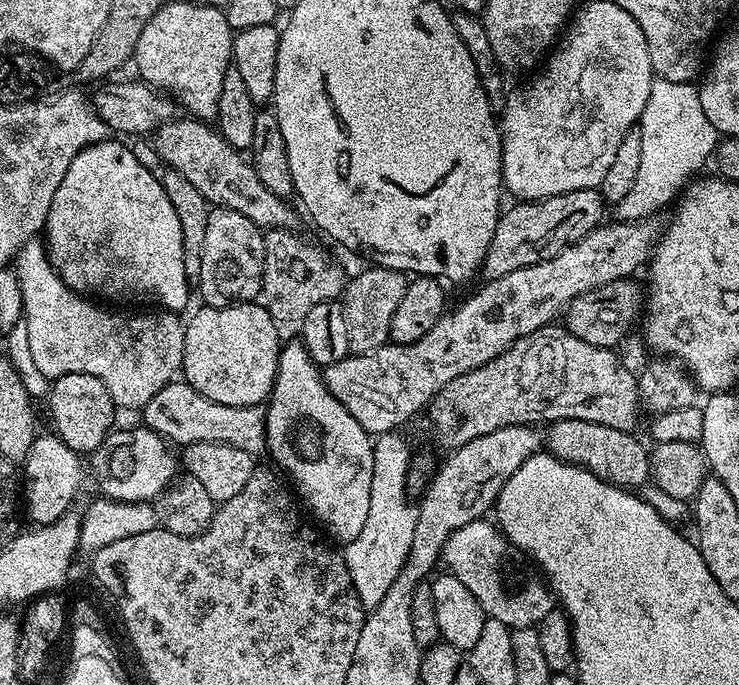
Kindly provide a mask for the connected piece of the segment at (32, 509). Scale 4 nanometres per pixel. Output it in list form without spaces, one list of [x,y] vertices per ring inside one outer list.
[[[55,434],[37,435],[30,454],[22,461],[22,500],[28,503],[28,516],[37,525],[53,524],[73,507],[72,499],[80,492],[84,480],[81,453],[70,450]]]

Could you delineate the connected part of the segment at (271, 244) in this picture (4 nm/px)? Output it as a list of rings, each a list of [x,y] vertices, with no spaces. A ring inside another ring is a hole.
[[[269,228],[264,232],[264,261],[259,299],[264,309],[281,325],[303,322],[314,306],[341,299],[346,275],[344,268],[324,248],[311,248],[287,228]]]

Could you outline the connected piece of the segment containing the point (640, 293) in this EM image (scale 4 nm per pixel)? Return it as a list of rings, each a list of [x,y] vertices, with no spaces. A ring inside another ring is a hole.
[[[639,279],[615,280],[601,288],[590,290],[574,298],[563,313],[562,320],[569,332],[590,346],[615,349],[628,336],[632,327],[637,327],[646,303],[646,292]]]

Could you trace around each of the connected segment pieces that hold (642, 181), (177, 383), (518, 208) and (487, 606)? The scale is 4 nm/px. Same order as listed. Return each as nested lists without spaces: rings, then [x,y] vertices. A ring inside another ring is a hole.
[[[659,78],[653,79],[650,98],[646,98],[646,110],[642,110],[638,121],[638,131],[642,138],[642,166],[638,166],[638,175],[634,177],[630,194],[626,194],[626,198],[622,198],[622,202],[615,205],[615,219],[620,222],[647,220],[655,217],[659,208],[666,207],[668,203],[671,205],[681,195],[685,184],[696,174],[694,172],[707,160],[709,163],[713,159],[718,143],[717,130],[710,126],[710,118],[706,118],[706,113],[702,110],[700,94],[695,83],[666,84]]]
[[[177,378],[171,384],[162,386],[150,402],[142,410],[143,427],[151,432],[158,432],[165,441],[173,445],[187,446],[194,442],[218,442],[226,446],[238,446],[238,450],[246,450],[254,458],[259,457],[267,449],[264,433],[265,409],[259,404],[250,406],[222,406],[222,402],[210,402],[194,386]]]
[[[599,188],[570,190],[566,194],[554,194],[545,200],[529,200],[513,203],[513,208],[501,211],[494,238],[486,250],[486,258],[480,265],[479,275],[485,281],[506,278],[506,274],[538,262],[554,258],[571,244],[577,244],[586,234],[590,234],[605,223],[606,201]]]
[[[481,518],[462,526],[462,530],[454,530],[446,542],[442,553],[443,567],[474,598],[478,598],[478,606],[482,606],[485,617],[502,622],[510,629],[534,628],[539,625],[546,614],[554,611],[552,589],[539,575],[524,580],[520,572],[516,572],[518,553],[504,533],[491,519]]]

